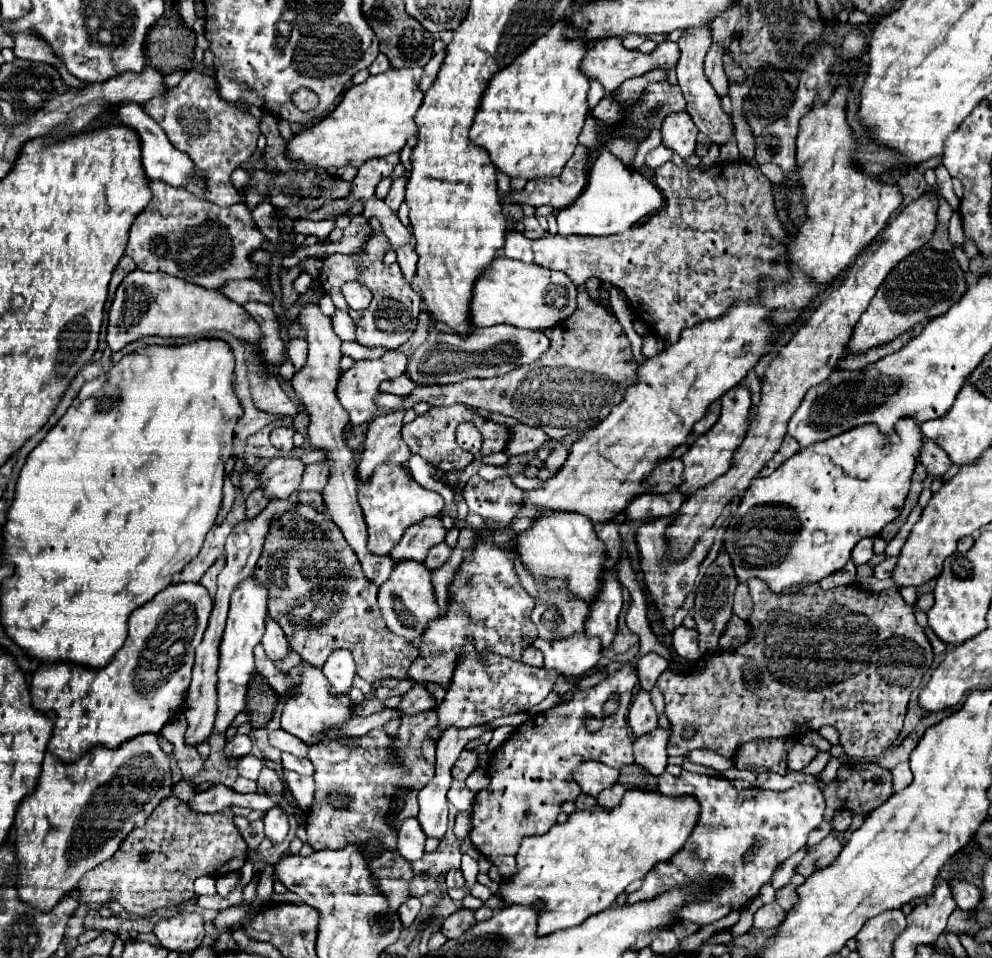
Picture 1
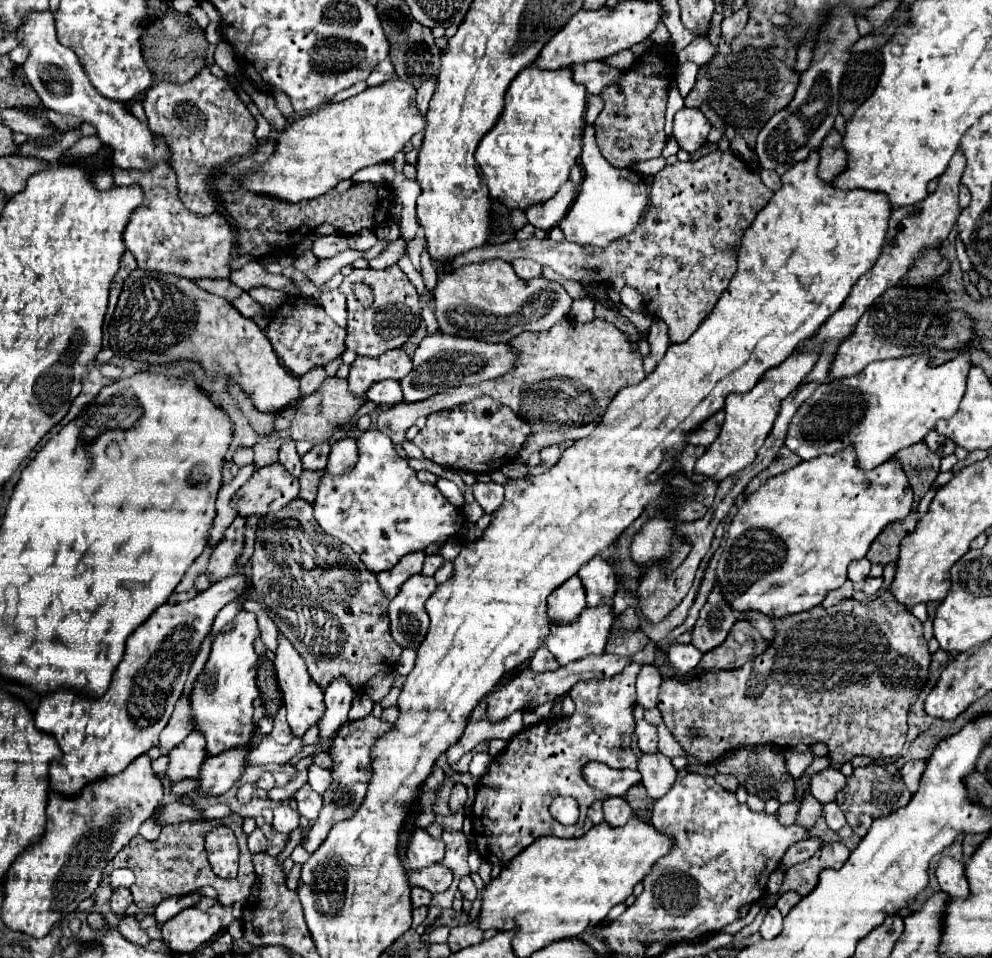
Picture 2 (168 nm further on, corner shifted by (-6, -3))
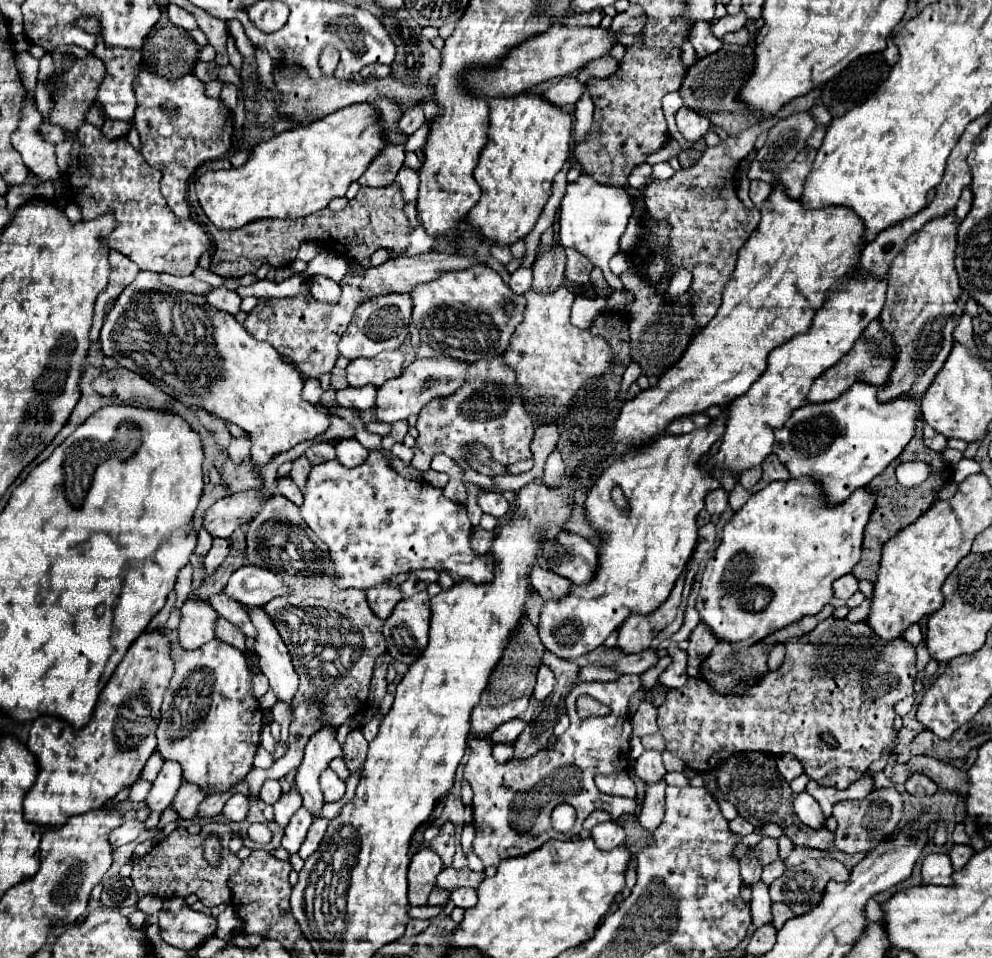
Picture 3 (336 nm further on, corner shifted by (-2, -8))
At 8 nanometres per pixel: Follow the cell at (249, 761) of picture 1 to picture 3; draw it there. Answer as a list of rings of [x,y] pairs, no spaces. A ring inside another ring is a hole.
[[[264,781],[262,785],[262,791],[260,791],[260,799],[268,805],[274,805],[282,795],[282,789],[280,789],[280,783],[278,781]]]

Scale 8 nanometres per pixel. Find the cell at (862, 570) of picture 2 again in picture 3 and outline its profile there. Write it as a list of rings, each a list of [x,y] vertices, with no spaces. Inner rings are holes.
[[[848,573],[848,575],[840,577],[838,581],[834,581],[832,589],[834,589],[834,597],[848,599],[848,597],[852,597],[858,591],[858,579],[852,573]]]

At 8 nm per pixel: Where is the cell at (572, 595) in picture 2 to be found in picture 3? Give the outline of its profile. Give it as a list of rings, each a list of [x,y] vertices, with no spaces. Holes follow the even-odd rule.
[[[536,565],[530,573],[530,585],[536,589],[536,593],[546,599],[558,599],[564,597],[570,591],[570,581],[556,575],[550,569],[544,569],[542,565]]]

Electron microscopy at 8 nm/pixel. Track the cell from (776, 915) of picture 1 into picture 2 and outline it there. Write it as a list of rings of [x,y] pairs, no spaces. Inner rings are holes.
[[[776,906],[770,908],[764,916],[762,926],[760,926],[760,936],[762,938],[776,938],[782,932],[782,920],[784,920],[782,912]]]

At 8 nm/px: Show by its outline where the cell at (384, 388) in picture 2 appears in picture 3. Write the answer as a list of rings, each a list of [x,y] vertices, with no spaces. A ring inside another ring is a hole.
[[[364,385],[364,387],[346,387],[342,391],[336,391],[336,403],[342,407],[352,407],[358,411],[366,411],[374,407],[374,397],[376,397],[376,389],[372,385]]]

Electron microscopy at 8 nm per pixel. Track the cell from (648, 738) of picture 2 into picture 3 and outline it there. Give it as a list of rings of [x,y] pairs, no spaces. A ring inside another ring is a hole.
[[[644,751],[632,765],[632,773],[642,779],[646,785],[664,781],[666,769],[662,765],[662,757],[658,751]]]

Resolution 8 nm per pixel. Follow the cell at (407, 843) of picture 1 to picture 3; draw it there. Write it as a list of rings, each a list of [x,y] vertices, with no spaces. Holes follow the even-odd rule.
[[[422,847],[412,857],[412,863],[408,869],[410,905],[414,907],[428,905],[428,895],[436,887],[436,877],[440,871],[442,871],[442,861],[430,847]]]

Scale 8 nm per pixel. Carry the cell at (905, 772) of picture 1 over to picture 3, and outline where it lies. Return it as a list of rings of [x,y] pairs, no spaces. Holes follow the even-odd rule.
[[[912,775],[912,777],[908,777],[904,787],[906,787],[906,791],[910,795],[916,795],[916,797],[934,795],[938,791],[938,785],[934,785],[934,781],[930,781],[930,777],[926,777],[926,775]]]

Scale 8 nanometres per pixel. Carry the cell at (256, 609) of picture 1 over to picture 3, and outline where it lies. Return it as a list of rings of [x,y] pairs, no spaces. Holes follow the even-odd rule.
[[[212,639],[210,643],[188,651],[178,641],[170,647],[170,657],[174,661],[174,675],[164,693],[160,707],[160,725],[156,729],[156,753],[164,761],[176,761],[182,767],[182,777],[188,783],[198,785],[204,793],[224,793],[244,781],[252,769],[254,755],[260,745],[260,731],[264,723],[264,713],[258,699],[252,695],[252,675],[248,671],[242,651],[236,647]]]

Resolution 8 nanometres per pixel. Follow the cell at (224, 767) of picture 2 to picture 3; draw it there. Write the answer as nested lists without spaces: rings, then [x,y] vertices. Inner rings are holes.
[[[184,781],[172,801],[172,809],[178,813],[180,819],[194,819],[198,803],[202,803],[204,799],[206,797],[202,797],[202,793],[198,793],[198,789],[194,789],[192,785],[186,785],[186,781]]]

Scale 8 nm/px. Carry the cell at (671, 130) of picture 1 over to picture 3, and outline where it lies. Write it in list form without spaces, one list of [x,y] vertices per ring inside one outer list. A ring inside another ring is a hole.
[[[686,105],[678,109],[678,113],[676,113],[676,123],[678,123],[680,133],[682,133],[690,143],[702,139],[702,137],[706,135],[706,131],[710,129],[710,121],[708,121],[704,115],[696,113],[694,109],[690,109],[690,107],[686,107]]]

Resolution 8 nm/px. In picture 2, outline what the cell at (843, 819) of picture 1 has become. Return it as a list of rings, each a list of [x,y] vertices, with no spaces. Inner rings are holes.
[[[836,802],[824,804],[824,806],[822,806],[822,810],[824,810],[826,822],[828,822],[828,826],[830,826],[832,830],[836,830],[836,832],[838,832],[842,826],[846,826],[846,818],[844,818],[844,812],[838,808],[838,804],[836,804]]]

